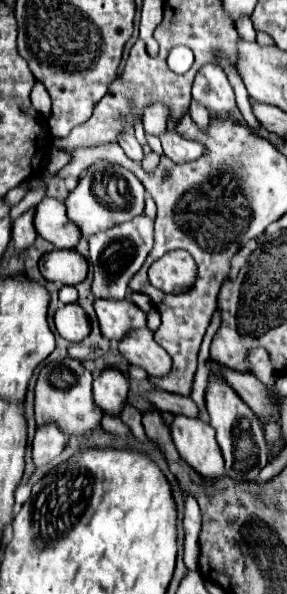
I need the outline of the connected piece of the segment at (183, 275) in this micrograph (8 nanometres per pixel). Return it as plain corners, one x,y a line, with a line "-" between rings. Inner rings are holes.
174,250
156,260
148,270
152,286
166,294
182,294
196,282
196,262
186,250

